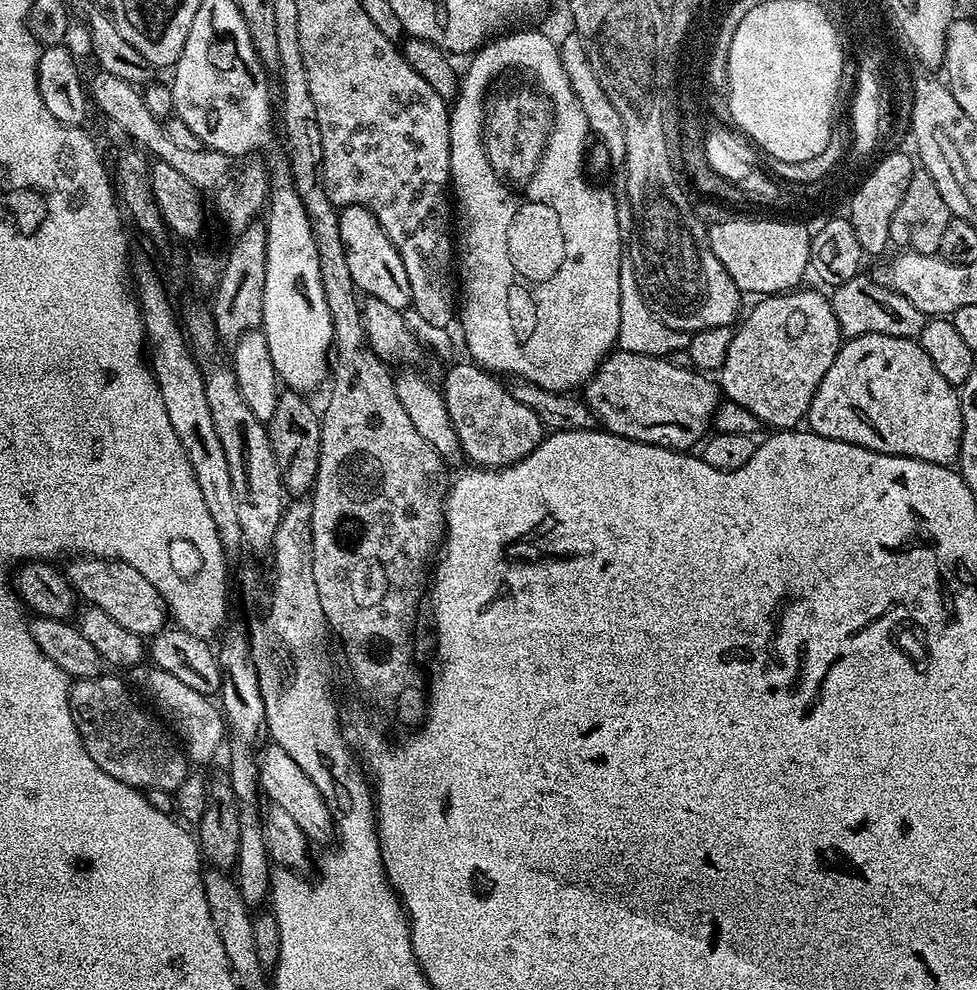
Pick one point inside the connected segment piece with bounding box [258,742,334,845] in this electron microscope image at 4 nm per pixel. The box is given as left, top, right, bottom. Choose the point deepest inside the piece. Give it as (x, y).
(285, 783)

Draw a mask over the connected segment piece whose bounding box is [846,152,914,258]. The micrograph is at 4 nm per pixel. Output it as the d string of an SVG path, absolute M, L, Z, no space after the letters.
M904 152L881 155L874 174L867 179L864 188L851 194L846 218L854 226L854 235L865 257L880 256L890 248L890 222L894 219L894 210L898 210L898 202L902 202L902 194L906 194L906 186L910 186L913 171L912 156L910 158Z

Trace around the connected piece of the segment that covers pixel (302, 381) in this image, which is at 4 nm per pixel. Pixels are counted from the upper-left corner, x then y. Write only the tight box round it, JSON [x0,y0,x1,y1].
[262,170,332,394]

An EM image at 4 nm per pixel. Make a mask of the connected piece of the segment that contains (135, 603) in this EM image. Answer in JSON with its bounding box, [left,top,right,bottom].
[66,555,166,638]

